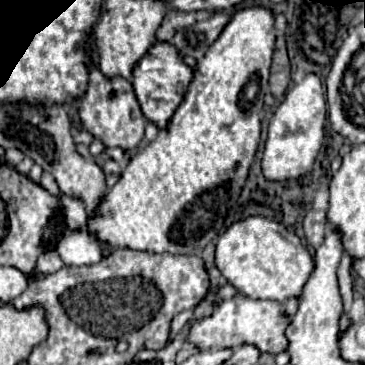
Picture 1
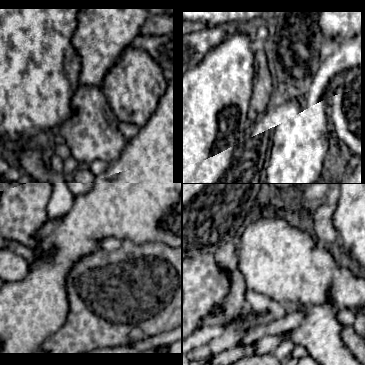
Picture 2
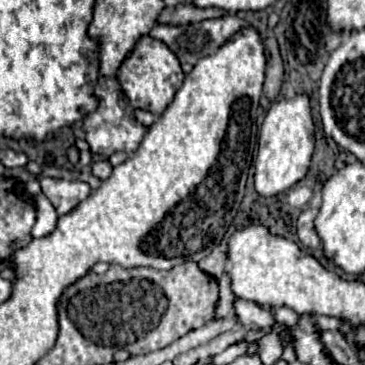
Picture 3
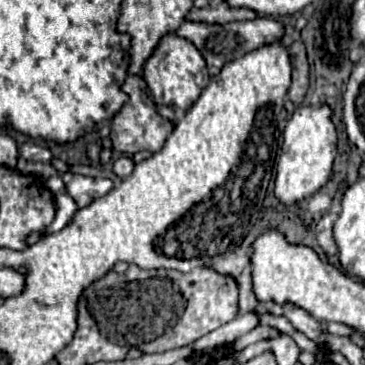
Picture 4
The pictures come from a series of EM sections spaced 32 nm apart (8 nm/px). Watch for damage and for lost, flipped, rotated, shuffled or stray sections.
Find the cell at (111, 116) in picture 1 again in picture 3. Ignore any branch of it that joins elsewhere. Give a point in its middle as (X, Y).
(111, 128)

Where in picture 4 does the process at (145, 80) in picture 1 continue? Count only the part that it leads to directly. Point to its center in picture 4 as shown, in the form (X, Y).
(176, 74)

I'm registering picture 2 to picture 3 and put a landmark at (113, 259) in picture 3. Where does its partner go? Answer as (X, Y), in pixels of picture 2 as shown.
(126, 237)

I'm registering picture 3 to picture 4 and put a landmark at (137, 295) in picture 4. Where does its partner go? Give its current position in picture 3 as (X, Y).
(120, 297)

